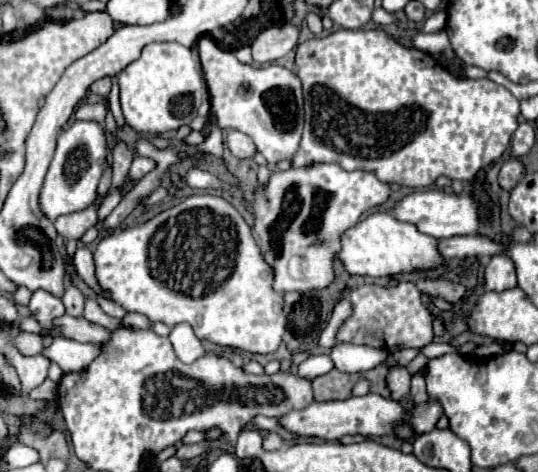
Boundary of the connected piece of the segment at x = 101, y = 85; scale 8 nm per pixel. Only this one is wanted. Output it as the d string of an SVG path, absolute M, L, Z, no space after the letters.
M104 77L104 79L98 79L90 85L90 91L94 95L100 95L100 97L108 97L110 95L110 89L112 89L112 79L110 77Z

